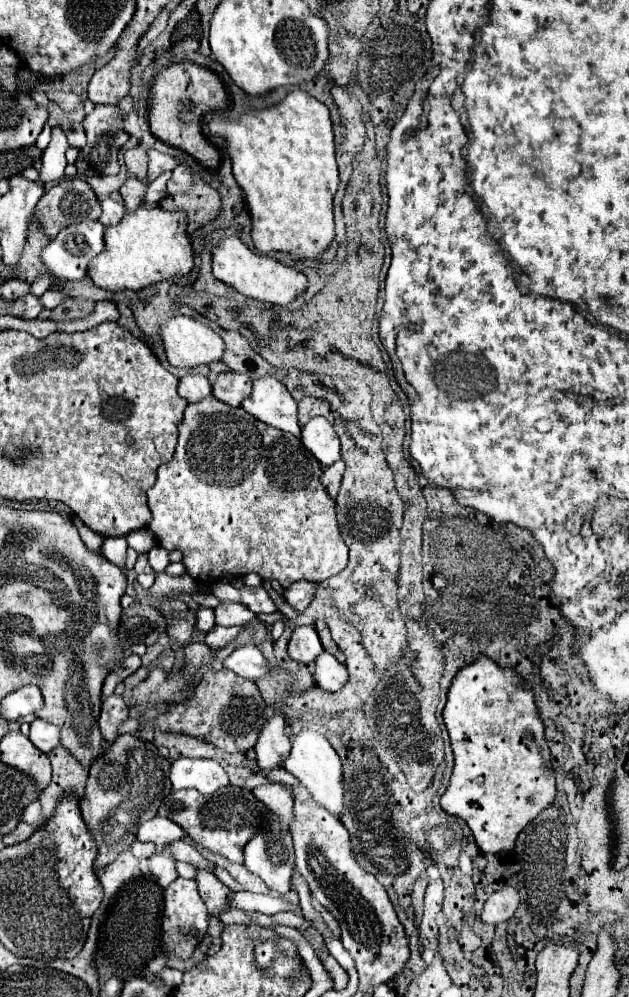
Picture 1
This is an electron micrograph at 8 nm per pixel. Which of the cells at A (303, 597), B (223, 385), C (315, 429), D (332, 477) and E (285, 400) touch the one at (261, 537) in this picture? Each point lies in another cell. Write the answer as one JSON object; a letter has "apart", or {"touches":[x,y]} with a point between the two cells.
{"A":{"touches":[302,580]},"B":{"touches":[225,403]},"C":{"touches":[310,452]},"D":{"touches":[324,485]},"E":{"touches":[268,423]}}

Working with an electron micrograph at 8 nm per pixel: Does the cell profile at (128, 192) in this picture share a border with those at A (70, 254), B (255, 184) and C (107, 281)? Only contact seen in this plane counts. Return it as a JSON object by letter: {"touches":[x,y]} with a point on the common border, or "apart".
{"A":"apart","B":"apart","C":{"touches":[135,210]}}

